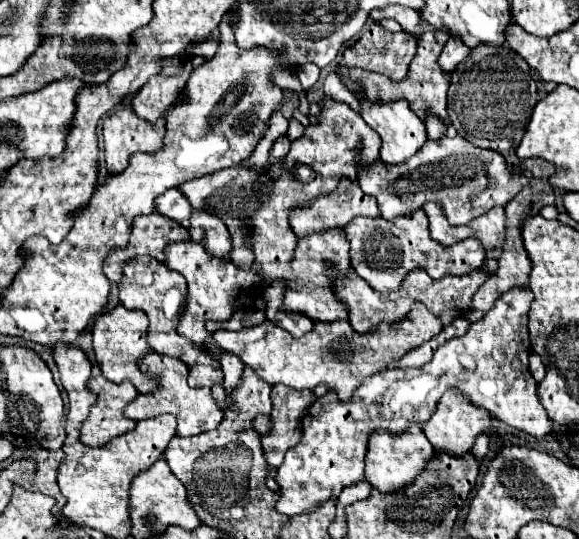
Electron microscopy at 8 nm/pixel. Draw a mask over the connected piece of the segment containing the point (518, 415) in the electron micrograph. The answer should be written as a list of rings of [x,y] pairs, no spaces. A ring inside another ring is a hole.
[[[511,289],[509,293],[501,295],[491,311],[485,313],[485,317],[471,325],[469,333],[465,337],[457,337],[453,341],[447,341],[441,345],[433,359],[423,367],[389,367],[373,377],[367,377],[367,381],[353,393],[351,401],[343,403],[333,391],[327,391],[323,397],[319,397],[307,411],[307,415],[301,421],[303,437],[299,445],[289,449],[285,455],[285,461],[281,463],[281,469],[277,469],[275,481],[281,485],[281,497],[277,501],[277,509],[289,517],[299,513],[311,513],[319,505],[323,505],[329,499],[337,499],[339,493],[355,485],[359,481],[365,481],[365,455],[369,447],[369,435],[377,429],[393,431],[395,435],[405,433],[409,425],[423,425],[429,421],[433,411],[437,409],[437,401],[447,389],[473,389],[473,405],[485,407],[493,417],[505,421],[507,425],[525,431],[533,437],[545,437],[551,431],[551,421],[545,413],[545,407],[537,399],[537,383],[529,373],[529,329],[527,329],[527,313],[529,305],[533,301],[533,293],[529,289]]]

